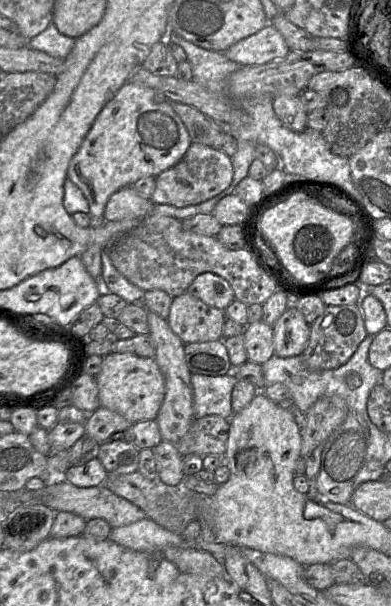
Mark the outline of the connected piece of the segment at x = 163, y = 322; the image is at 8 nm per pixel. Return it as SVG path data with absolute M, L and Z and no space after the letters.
M148 311L149 336L155 347L155 360L163 375L165 393L155 421L162 441L176 444L188 432L194 421L193 393L190 383L191 373L186 365L185 344L172 331L166 319Z

